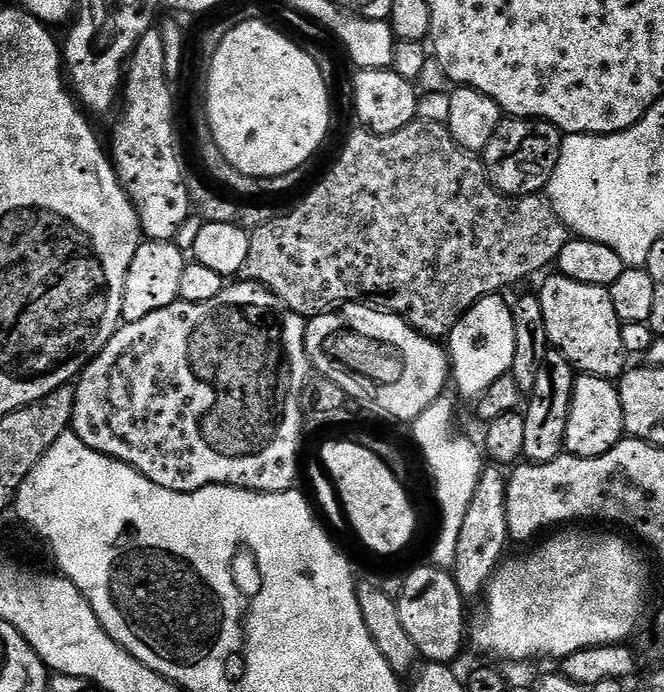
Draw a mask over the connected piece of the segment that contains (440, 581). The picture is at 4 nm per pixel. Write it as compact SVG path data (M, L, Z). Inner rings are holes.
M435 566L427 567L416 568L404 576L405 589L396 601L398 618L402 618L406 634L410 634L410 639L425 661L451 665L452 660L459 658L464 640L466 644L466 628L464 632L464 620L460 617L466 601L451 571Z

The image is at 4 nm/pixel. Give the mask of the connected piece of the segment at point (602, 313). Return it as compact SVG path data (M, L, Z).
M559 274L547 276L543 277L544 285L538 289L538 295L549 345L563 354L577 373L619 381L626 371L626 353L622 325L618 314L614 314L614 302L610 302L608 290L602 286L586 286L586 282L574 282L574 278Z

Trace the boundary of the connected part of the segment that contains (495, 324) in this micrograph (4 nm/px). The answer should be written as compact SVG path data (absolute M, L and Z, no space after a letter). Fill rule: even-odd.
M497 294L482 298L467 312L461 320L452 328L452 333L446 338L446 351L450 357L450 380L456 388L471 402L479 401L498 378L509 375L514 362L514 342L516 341L516 331L514 330L514 314L512 304L504 301L503 295Z

